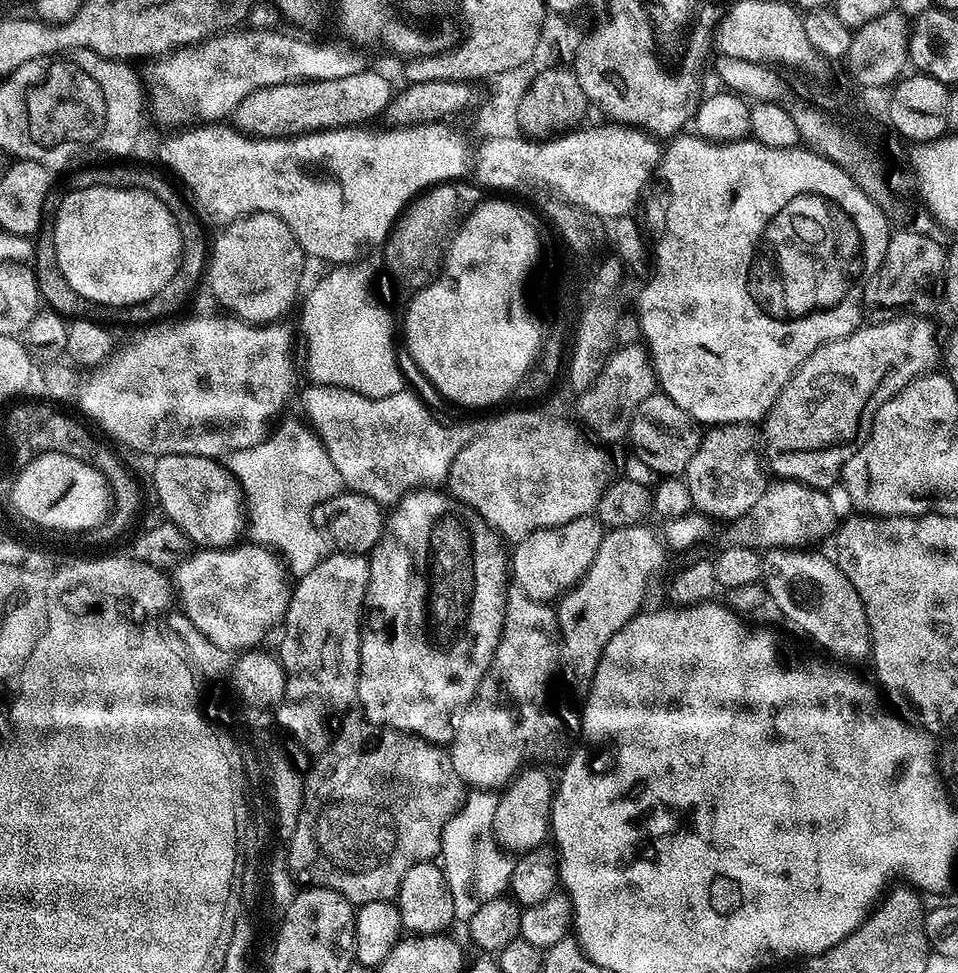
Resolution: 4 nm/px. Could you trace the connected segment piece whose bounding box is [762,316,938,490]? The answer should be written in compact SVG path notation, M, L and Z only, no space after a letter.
M903 316L881 324L865 323L846 338L822 345L810 359L786 382L774 406L762 421L762 456L773 477L795 480L806 487L832 490L842 480L844 467L866 442L872 419L894 394L898 394L917 376L923 376L938 360L936 328L931 319Z

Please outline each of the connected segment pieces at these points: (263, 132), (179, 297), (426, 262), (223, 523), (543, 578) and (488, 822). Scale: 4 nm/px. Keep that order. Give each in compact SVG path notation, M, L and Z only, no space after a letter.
M375 70L350 74L350 78L283 84L263 88L246 97L236 107L234 124L235 127L261 138L269 134L280 138L299 133L301 130L364 126L375 121L372 120L375 116L384 116L389 111L393 97L391 82Z
M52 214L45 215L44 219L40 221L40 231L34 237L34 243L36 243L34 271L41 301L51 311L57 312L60 316L65 318L87 318L97 322L118 322L120 324L147 326L153 322L163 321L165 318L175 317L179 313L176 311L195 294L196 288L201 287L202 281L196 276L196 272L206 272L206 269L200 264L200 252L196 252L196 248L184 248L184 258L180 261L180 269L176 271L174 278L170 278L170 282L166 282L168 292L164 292L164 296L160 296L160 300L150 298L148 300L148 312L127 312L124 308L115 308L113 312L104 312L104 304L91 304L89 300L82 298L82 294L78 294L78 290L71 288L60 277L60 269L56 266L56 247L51 234L55 225L56 218Z
M445 182L424 189L392 225L392 231L382 245L383 267L402 287L411 290L424 288L441 271L446 241L482 200L481 189L476 184L477 189L464 183L468 182Z
M190 454L157 455L152 468L152 488L160 499L160 508L171 523L177 524L188 535L193 545L205 548L231 548L241 539L246 528L246 505L242 499L240 484L219 459Z
M589 514L574 518L562 526L530 533L515 545L516 553L510 556L510 572L515 583L526 590L530 598L555 601L584 577L590 562L594 562L598 554L598 546L602 546L605 531L595 515Z
M492 790L469 791L454 818L444 827L438 860L450 886L450 898L454 898L456 920L460 922L467 922L481 906L486 906L486 902L509 891L514 860L495 834L497 799L497 793Z

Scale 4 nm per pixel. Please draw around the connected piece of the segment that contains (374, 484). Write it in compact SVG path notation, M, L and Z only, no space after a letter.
M309 383L307 387L303 415L323 441L345 485L351 491L374 498L381 506L395 506L417 490L432 490L443 485L454 458L462 451L470 436L470 432L464 428L451 428L443 424L411 390L390 394L386 398L370 398L349 388L329 384Z

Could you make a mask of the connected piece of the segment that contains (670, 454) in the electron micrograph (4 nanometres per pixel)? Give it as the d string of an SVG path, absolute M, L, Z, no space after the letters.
M657 390L650 398L638 402L638 410L634 410L634 418L630 422L627 443L632 443L636 456L652 472L661 472L661 477L679 477L690 466L690 458L694 458L694 450L698 450L701 425L693 420L682 406L676 405L670 397Z

